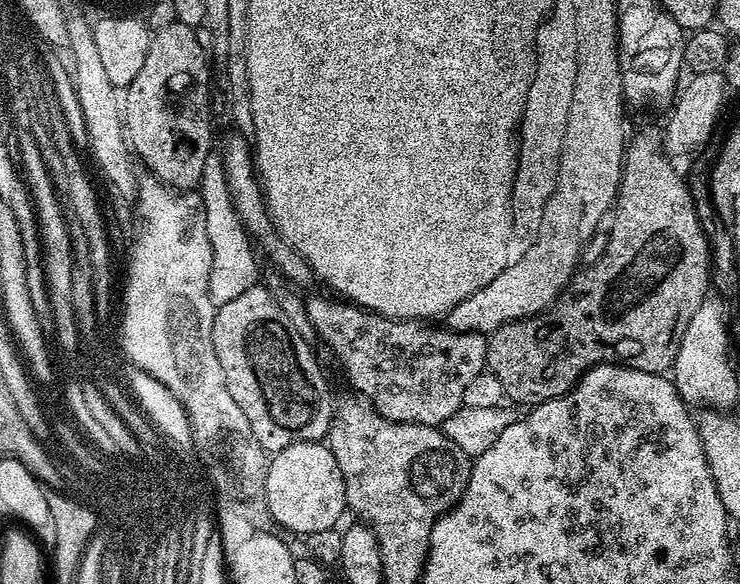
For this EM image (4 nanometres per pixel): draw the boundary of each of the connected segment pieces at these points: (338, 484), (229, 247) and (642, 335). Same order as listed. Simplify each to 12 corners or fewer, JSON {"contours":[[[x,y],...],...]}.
{"contours":[[[324,442],[267,461],[266,511],[307,538],[336,528],[344,479]],[[208,152],[198,191],[219,306],[255,287],[256,252],[235,212],[223,155]],[[648,124],[604,253],[488,336],[513,405],[595,364],[664,374],[710,292],[708,239]]]}

